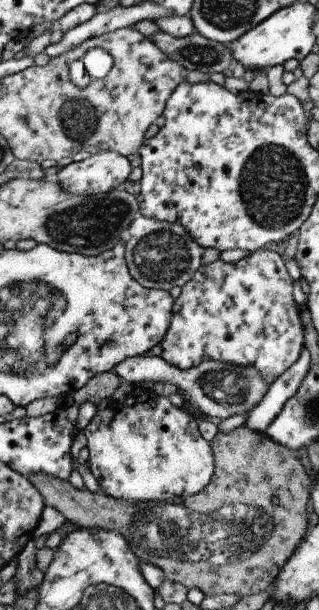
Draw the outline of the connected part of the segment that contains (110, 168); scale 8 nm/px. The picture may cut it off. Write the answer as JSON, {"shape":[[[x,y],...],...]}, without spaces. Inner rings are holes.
{"shape":[[[101,151],[64,166],[58,172],[57,180],[70,195],[93,196],[120,188],[132,169],[127,157],[113,151]]]}

